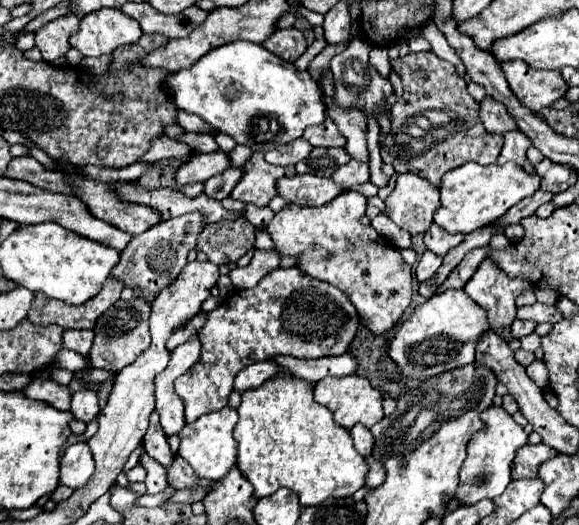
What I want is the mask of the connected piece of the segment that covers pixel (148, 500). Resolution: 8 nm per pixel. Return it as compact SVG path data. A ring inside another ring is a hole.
M169 486L167 490L163 490L163 492L159 492L159 494L143 494L143 498L139 498L139 502L141 502L141 506L159 506L159 504L165 504L165 500L171 500L173 496L169 496L169 494L173 494L175 492L175 488L173 486Z

